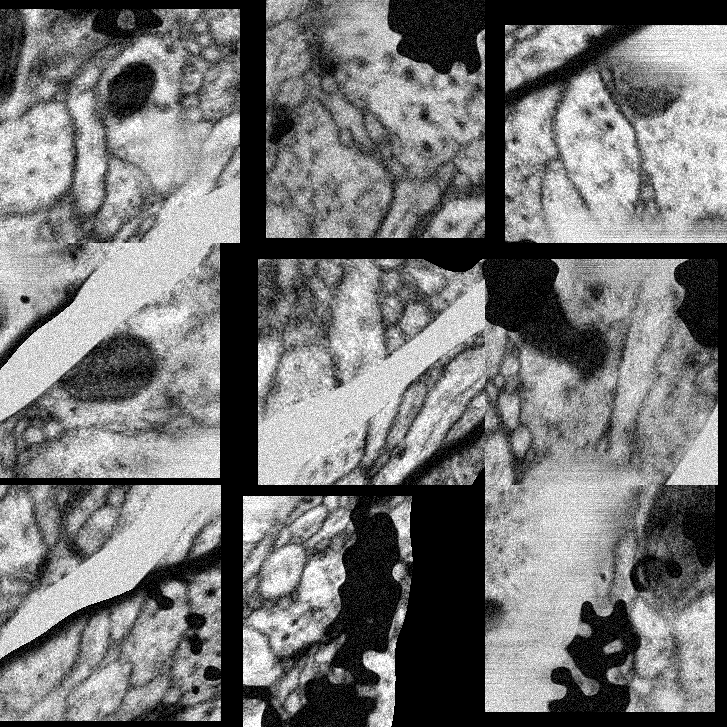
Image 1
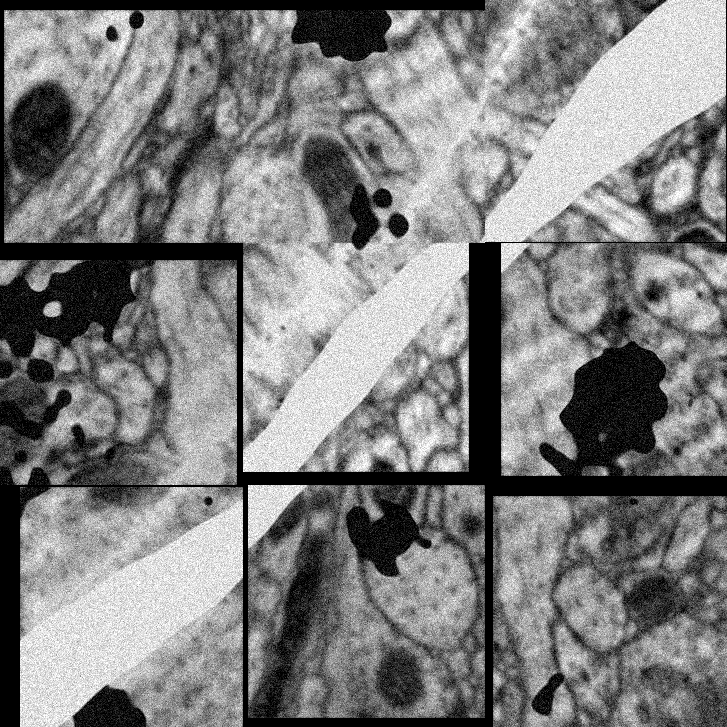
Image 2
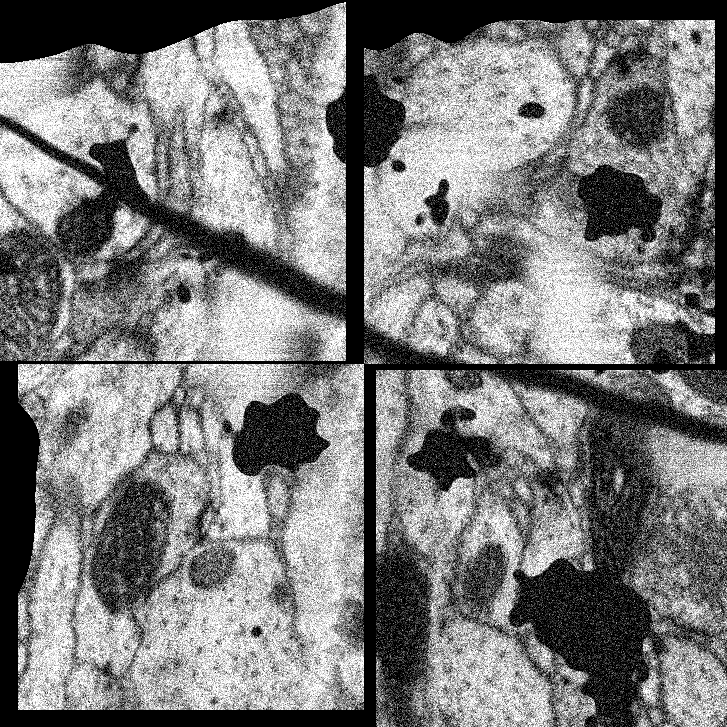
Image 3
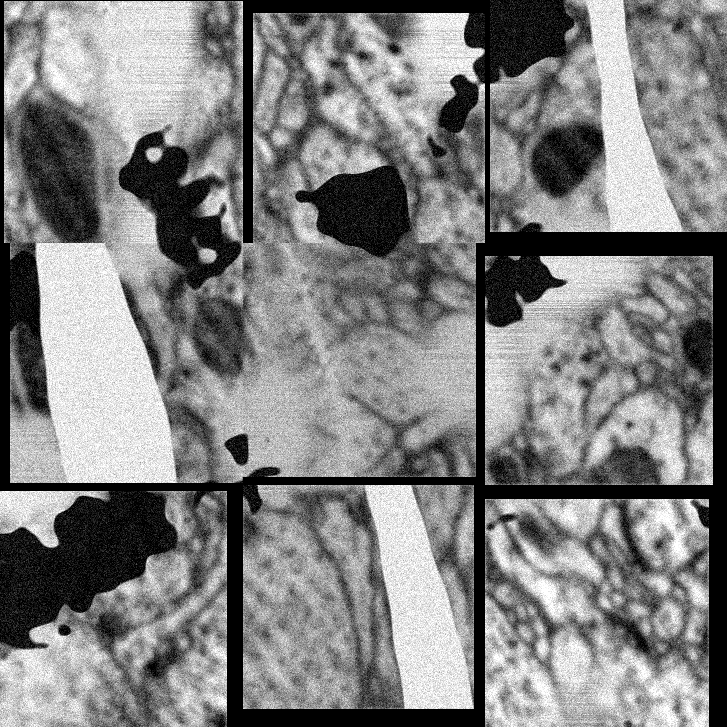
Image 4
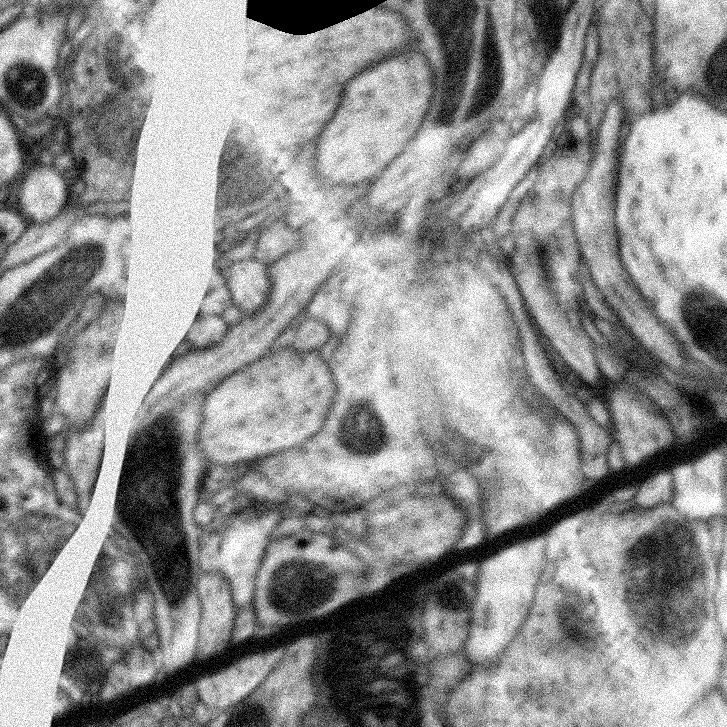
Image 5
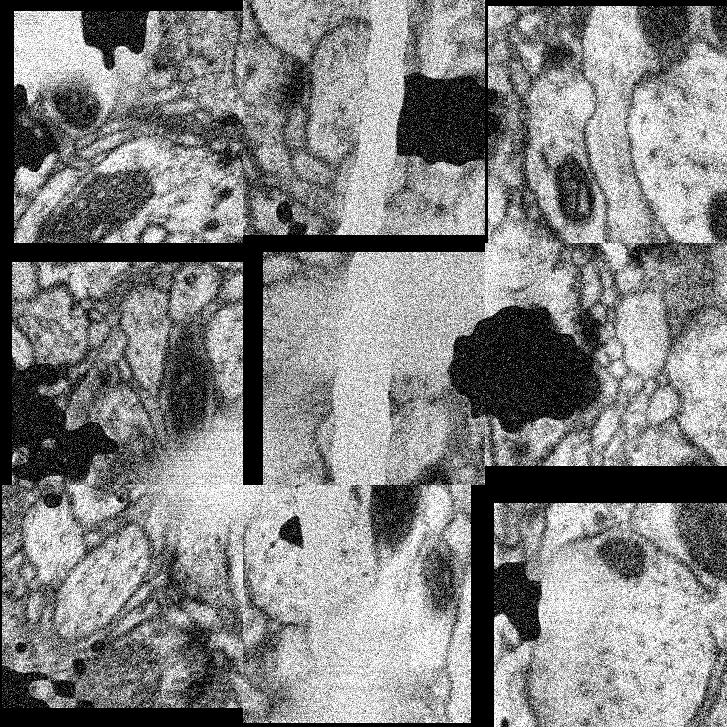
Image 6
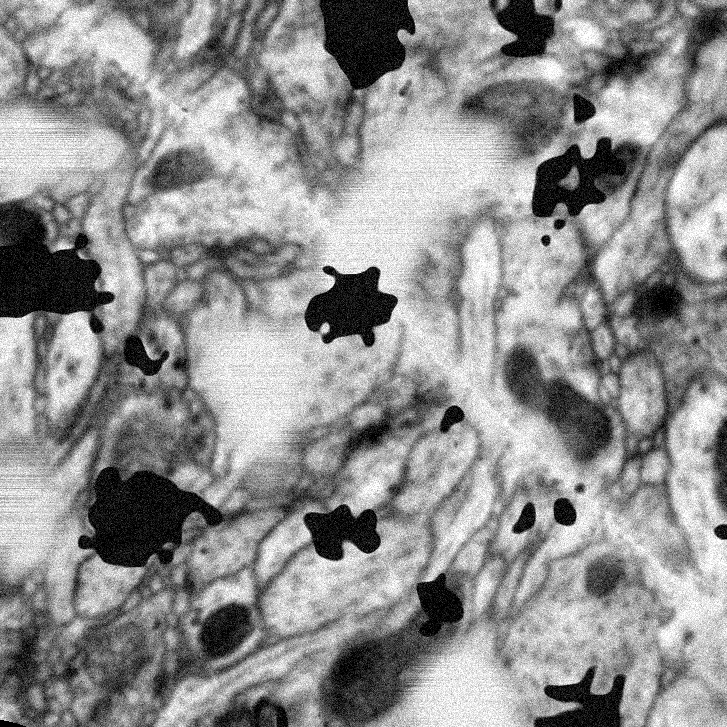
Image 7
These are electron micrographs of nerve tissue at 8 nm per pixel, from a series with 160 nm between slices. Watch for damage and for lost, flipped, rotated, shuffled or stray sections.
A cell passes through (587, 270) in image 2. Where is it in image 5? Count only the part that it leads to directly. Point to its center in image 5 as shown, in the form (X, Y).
(94, 356)

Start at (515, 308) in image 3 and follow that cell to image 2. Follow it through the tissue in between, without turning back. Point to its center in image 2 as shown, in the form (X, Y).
(483, 174)

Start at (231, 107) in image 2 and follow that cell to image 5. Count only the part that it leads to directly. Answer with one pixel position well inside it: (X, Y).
(504, 227)

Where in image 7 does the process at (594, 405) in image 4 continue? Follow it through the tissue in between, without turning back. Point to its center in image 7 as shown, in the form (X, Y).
(114, 257)

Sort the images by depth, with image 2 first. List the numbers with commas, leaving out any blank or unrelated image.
2, 5, 3, 6, 7, 1, 4

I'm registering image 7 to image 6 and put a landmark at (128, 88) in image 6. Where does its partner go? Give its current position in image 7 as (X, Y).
(160, 50)

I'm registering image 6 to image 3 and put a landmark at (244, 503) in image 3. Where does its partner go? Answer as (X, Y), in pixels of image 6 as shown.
(569, 461)

